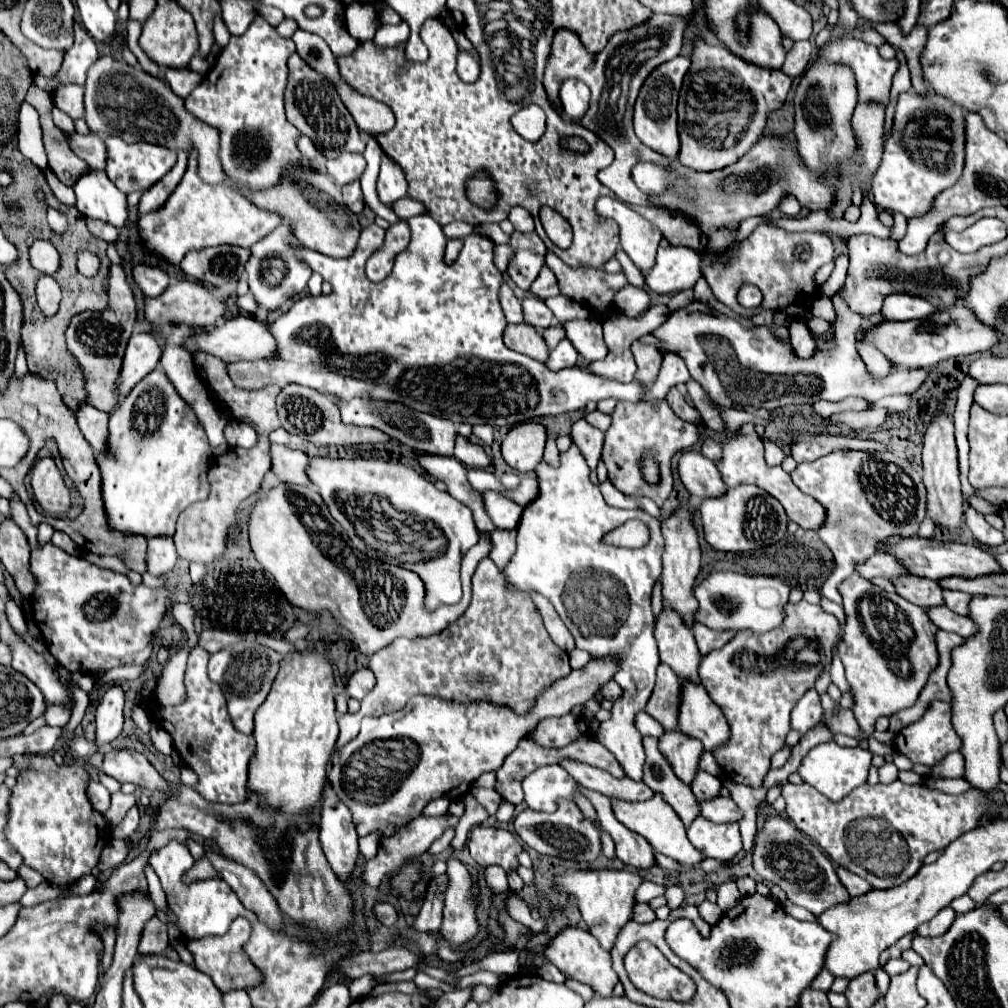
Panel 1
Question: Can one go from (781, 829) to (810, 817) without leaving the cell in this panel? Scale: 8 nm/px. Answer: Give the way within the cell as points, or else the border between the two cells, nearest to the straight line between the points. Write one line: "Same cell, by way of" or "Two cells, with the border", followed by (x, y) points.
Two cells, with the border (785, 815), (803, 835), (810, 837), (825, 852), (825, 855), (831, 859), (834, 866), (837, 867)

